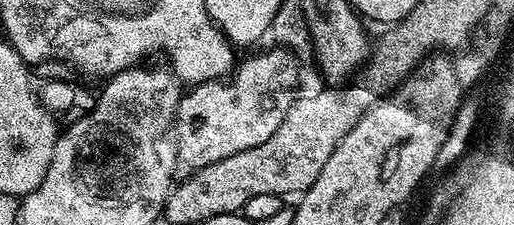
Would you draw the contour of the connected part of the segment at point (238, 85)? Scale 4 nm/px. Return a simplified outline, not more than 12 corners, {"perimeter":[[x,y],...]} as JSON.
{"perimeter":[[269,46],[192,85],[178,177],[258,148],[291,110],[299,60]]}

